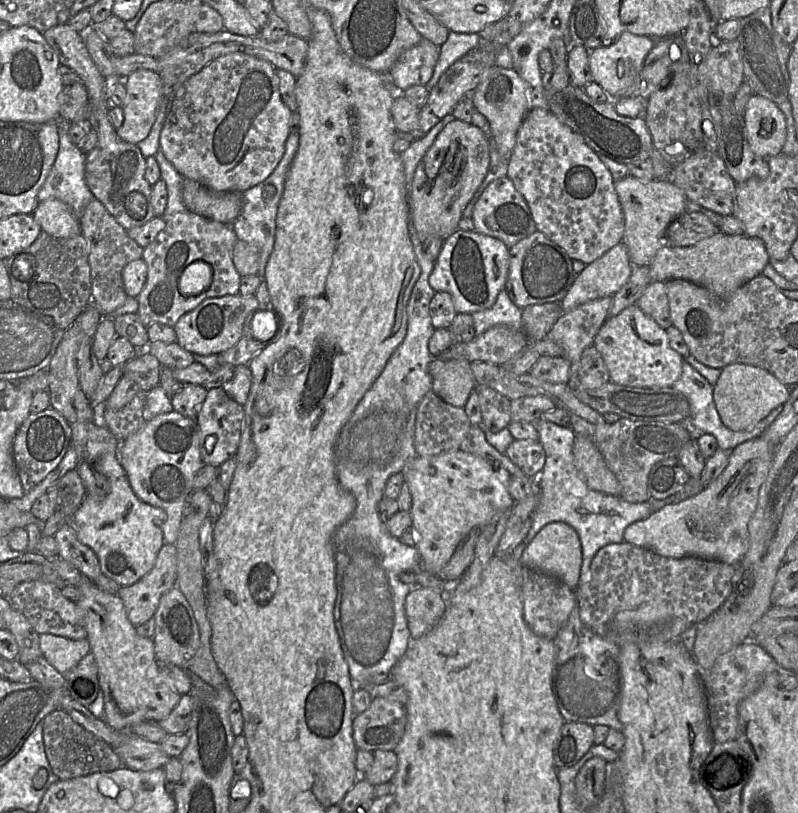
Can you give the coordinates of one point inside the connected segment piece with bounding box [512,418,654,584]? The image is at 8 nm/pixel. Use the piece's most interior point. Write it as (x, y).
(599, 519)

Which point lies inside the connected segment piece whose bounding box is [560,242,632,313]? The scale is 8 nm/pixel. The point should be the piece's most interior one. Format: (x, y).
(605, 276)

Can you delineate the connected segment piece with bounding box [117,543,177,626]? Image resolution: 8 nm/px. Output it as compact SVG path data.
M174 544L161 547L152 569L130 586L121 586L118 595L123 601L132 625L138 626L154 616L161 597L177 579L177 550Z

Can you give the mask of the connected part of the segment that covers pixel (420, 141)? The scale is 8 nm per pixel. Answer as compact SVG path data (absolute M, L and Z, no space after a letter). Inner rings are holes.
M446 115L427 134L419 138L414 138L410 147L400 154L404 166L408 198L418 164L434 143L438 133L445 127L445 125L453 120L455 120L453 115Z

